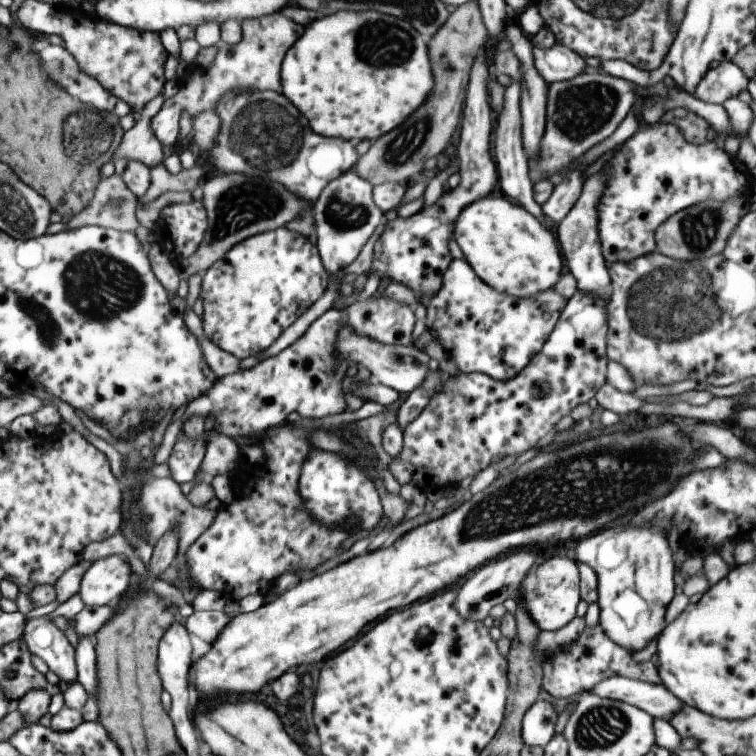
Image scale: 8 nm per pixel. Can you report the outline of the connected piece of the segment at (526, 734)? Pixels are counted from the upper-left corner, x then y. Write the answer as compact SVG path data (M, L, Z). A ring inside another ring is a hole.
M537 699L523 714L520 736L527 746L541 746L554 735L557 712L551 702Z

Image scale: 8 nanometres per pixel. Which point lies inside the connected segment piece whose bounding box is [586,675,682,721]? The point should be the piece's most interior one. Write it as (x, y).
(654, 699)

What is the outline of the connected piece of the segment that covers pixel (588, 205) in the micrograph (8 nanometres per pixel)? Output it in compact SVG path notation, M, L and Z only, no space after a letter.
M603 168L584 180L579 198L571 210L559 221L554 234L559 250L561 250L565 271L575 278L576 290L589 292L603 300L608 300L610 297L609 272L605 267L599 236L597 236L597 202L601 198L605 180L607 180L607 176L605 176Z

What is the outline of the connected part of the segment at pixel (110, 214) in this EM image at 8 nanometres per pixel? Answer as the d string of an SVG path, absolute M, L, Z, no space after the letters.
M113 173L108 178L100 179L90 202L81 212L73 214L71 219L66 222L67 229L95 225L118 231L134 231L138 226L134 214L137 203L136 196L125 186L122 176Z

